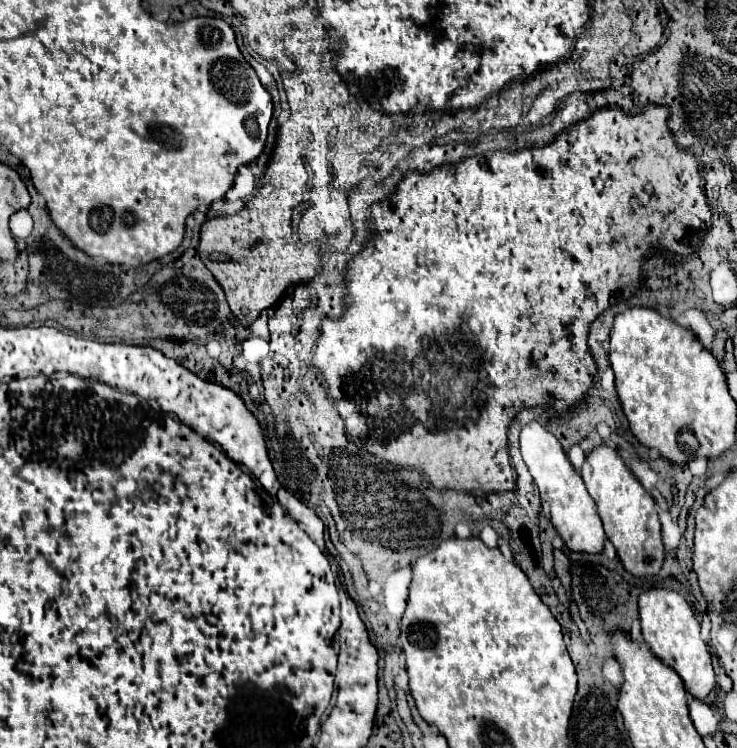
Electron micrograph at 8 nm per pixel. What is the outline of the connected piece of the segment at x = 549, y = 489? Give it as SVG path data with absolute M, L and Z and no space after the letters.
M529 422L521 430L521 454L523 460L539 488L541 500L549 506L551 524L555 526L557 534L563 538L565 546L573 552L587 552L587 554L599 554L605 546L605 532L603 524L597 518L595 502L587 494L587 488L583 484L583 478L575 472L571 462L567 460L567 454L563 452L559 440L549 434L539 422Z

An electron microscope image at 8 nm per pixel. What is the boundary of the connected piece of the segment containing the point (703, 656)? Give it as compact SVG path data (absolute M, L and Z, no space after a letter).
M651 588L639 596L639 618L643 638L651 652L679 674L685 690L693 698L707 698L709 692L715 688L715 674L709 650L699 634L699 620L695 618L695 612L687 604L687 600L675 590Z

